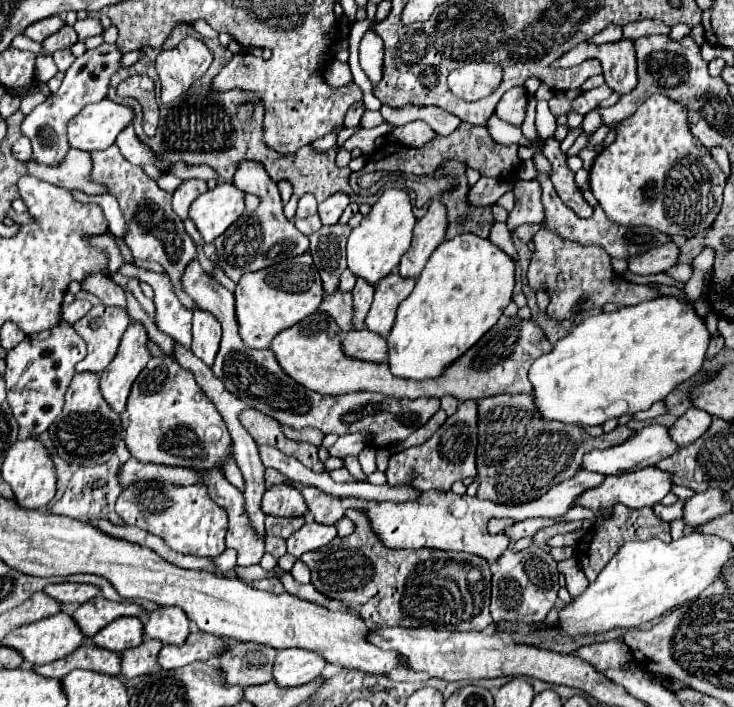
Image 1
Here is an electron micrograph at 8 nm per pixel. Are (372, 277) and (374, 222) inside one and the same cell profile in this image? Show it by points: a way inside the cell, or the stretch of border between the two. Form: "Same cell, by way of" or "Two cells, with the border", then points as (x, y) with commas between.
Same cell, by way of (363, 261)

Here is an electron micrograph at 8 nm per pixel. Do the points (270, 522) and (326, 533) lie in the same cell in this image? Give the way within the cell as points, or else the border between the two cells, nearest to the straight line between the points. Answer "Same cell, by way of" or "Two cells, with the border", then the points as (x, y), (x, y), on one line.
Two cells, with the border (286, 540), (289, 537), (291, 537), (291, 535), (293, 535), (295, 531), (298, 531), (306, 523), (306, 520), (308, 518)

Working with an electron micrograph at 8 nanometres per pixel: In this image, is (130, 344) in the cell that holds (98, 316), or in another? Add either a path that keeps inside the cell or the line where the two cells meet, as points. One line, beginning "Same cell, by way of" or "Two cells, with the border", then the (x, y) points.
Two cells, with the border (100, 374), (115, 358), (117, 349), (121, 344), (121, 339), (127, 327), (133, 322)

